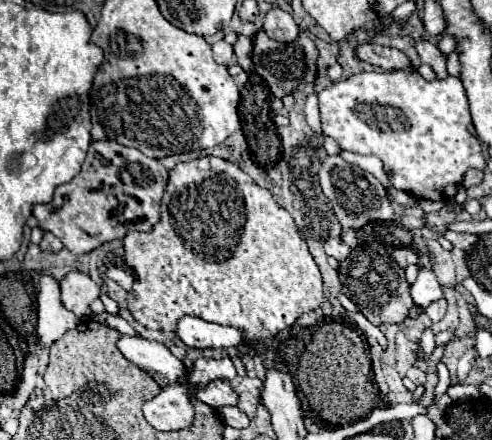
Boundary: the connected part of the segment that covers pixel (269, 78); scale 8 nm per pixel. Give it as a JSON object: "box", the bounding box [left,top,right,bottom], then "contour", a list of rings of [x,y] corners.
{"box":[251,31,317,97],"contour":[[[257,31],[255,37],[253,37],[251,59],[253,59],[255,73],[265,81],[265,85],[269,87],[269,91],[275,97],[289,95],[303,81],[315,81],[317,47],[315,47],[315,43],[305,33],[301,33],[297,37],[297,41],[293,41],[293,43],[277,43],[277,41],[269,39],[263,31]]]}

